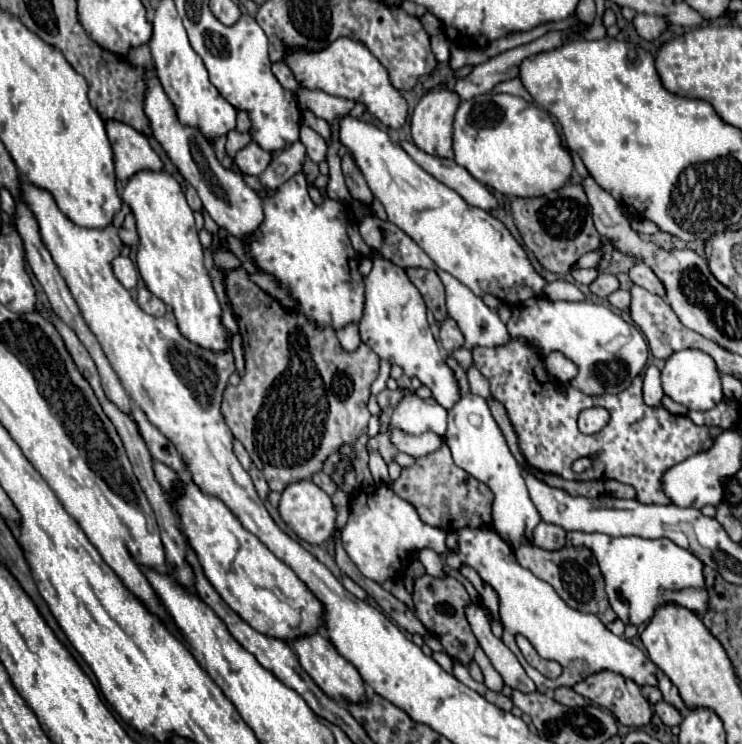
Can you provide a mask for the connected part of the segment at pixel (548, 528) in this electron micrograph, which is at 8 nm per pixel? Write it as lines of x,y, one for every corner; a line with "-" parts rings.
540,522
534,530
534,544
540,548
548,548
548,550
556,550
562,548
566,540
566,532
564,528
556,526
556,524
548,524
548,522

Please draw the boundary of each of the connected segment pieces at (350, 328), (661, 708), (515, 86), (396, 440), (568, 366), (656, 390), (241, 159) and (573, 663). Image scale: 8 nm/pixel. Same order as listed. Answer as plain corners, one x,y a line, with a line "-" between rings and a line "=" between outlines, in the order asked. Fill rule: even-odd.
350,322
346,324
344,328
338,328
338,340
340,344
344,346
344,350
352,350
352,348
358,348
360,344
360,334
358,334
358,324
356,322
=
658,702
658,704
654,704
654,710
656,710
656,714
660,716
660,720
666,724
666,726
676,726
676,724
680,724
682,722
682,714
672,706
672,704
668,704
668,702
=
514,78
514,80
506,80
506,82
500,82
494,89
494,94
512,94
512,96
520,96
520,98
524,98
526,102
532,102
532,96
524,90
524,86
522,86
522,82
518,80
518,78
=
392,428
390,442
396,446
398,452
406,452
406,454
418,458
418,456
426,456
426,454
434,452
436,448
440,448
442,438
432,434
432,432
426,432
426,434
420,434
420,436
412,436
412,434
406,434
400,428
=
550,352
544,358
544,364
548,368
548,374
556,378
560,384
568,384
578,374
578,366
570,358
566,358
562,352
=
652,364
648,366
644,376
644,404
650,408
658,408
662,406
662,398
664,398
664,390
660,382
660,370
=
250,142
234,156
234,162
238,164
238,168
244,174
254,174
254,176
262,174
268,168
270,160
272,160
272,152
260,148
256,142
=
460,528
460,530
456,530
456,534
458,534
458,546
456,546
456,550
450,550
444,556
446,564
454,570
460,570
462,566
474,568
480,574
480,578
496,590
496,594
500,598
500,620
504,624
502,642
516,654
522,668
526,670
530,680
536,684
538,692
546,694
548,690
556,690
560,686
572,688
580,680
584,680
592,674
598,674
602,670
622,674
624,678
634,680
638,686
644,686
644,684
656,686
658,668
652,660
648,660
642,654
642,650
638,650
626,638
614,636
600,622
598,616
570,608
554,592
554,588
548,582
536,578
530,570
522,568
516,562
512,548
496,532
492,532
488,528
-
516,634
524,634
542,658
556,660
562,666
562,674
558,678
550,680
550,678
542,676
538,670
534,670
524,660
520,650
514,646

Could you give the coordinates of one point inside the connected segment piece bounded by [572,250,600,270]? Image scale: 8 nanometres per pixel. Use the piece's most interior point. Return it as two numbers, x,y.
589,260

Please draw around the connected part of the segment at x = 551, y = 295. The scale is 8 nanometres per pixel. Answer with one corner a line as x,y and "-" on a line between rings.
556,280
544,286
544,296
548,300
584,300
584,294
570,282

